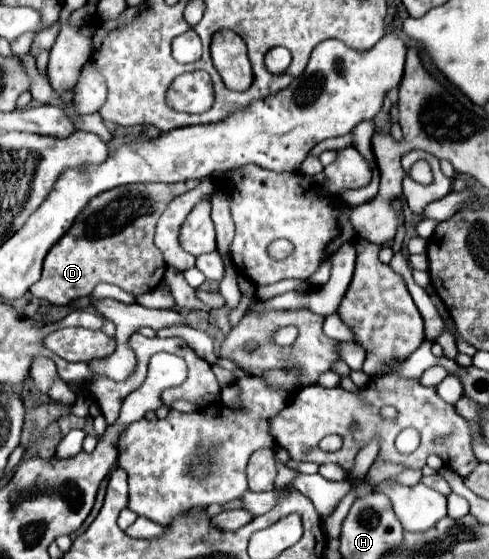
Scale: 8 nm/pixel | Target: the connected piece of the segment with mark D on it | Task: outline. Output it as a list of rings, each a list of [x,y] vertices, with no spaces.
[[[198,179],[184,183],[136,183],[96,195],[60,241],[52,245],[44,259],[42,277],[30,287],[30,293],[38,299],[50,301],[52,305],[68,305],[78,297],[90,295],[98,283],[118,285],[134,297],[156,289],[164,279],[166,263],[152,241],[154,227],[166,205],[174,197],[194,189],[198,183]]]

